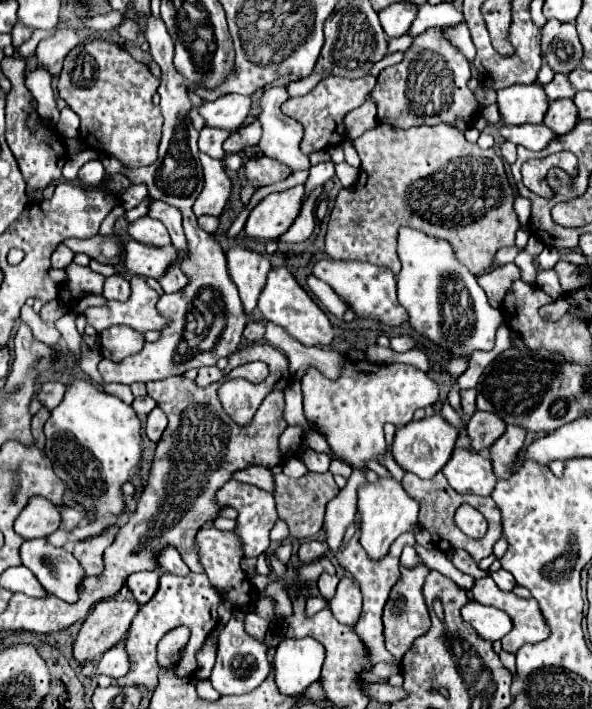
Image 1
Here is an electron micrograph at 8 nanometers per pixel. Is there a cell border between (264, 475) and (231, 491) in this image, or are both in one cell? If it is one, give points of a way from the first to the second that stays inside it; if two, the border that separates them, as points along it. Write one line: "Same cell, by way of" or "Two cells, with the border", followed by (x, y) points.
Two cells, with the border (231, 479), (236, 479), (237, 481), (243, 483), (253, 484), (258, 488), (262, 488), (262, 490), (265, 490), (266, 492), (273, 493)

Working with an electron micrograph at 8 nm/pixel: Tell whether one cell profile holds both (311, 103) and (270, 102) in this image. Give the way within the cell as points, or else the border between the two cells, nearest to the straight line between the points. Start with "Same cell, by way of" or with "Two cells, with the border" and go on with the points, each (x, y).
Two cells, with the border (289, 97), (289, 100), (286, 100), (281, 105), (281, 111), (286, 116), (302, 124), (303, 138), (300, 148), (303, 153), (309, 155)

